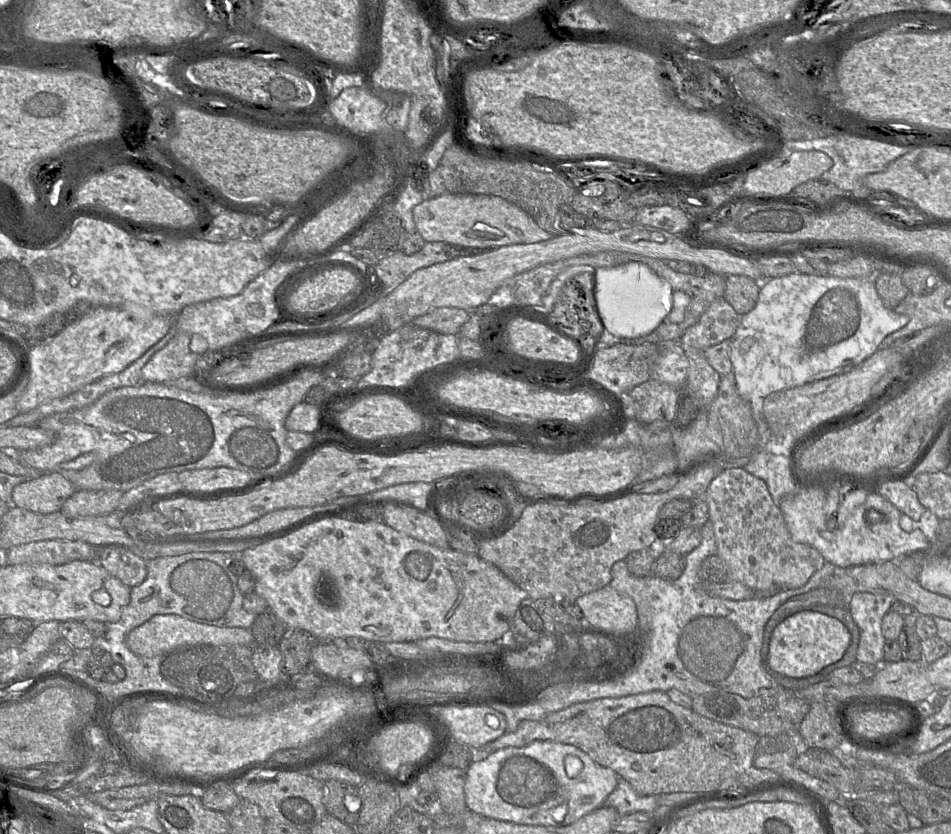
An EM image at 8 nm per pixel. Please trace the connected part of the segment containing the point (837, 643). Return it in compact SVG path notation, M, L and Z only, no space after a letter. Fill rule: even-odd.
M800 611L774 629L769 640L766 668L790 678L811 677L839 661L849 644L849 631L841 621L822 613Z

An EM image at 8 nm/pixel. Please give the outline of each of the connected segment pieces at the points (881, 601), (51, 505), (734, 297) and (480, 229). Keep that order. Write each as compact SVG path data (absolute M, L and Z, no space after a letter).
M857 592L847 600L847 608L860 631L856 660L862 663L884 663L882 619L891 610L895 597L890 594Z
M44 472L38 477L15 486L12 492L11 505L34 513L49 514L61 510L65 501L76 491L73 483L59 472Z
M744 275L725 276L724 298L739 315L744 315L751 311L757 302L760 282Z
M454 193L425 199L414 207L413 219L416 231L425 242L446 242L463 247L494 249L545 241L552 237L519 206L487 194Z

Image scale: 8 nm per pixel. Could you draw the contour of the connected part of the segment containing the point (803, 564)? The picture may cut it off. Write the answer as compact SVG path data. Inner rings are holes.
M743 468L721 471L709 484L704 500L713 524L716 555L728 565L731 580L744 584L754 595L800 588L825 564L815 548L791 538L766 483Z

